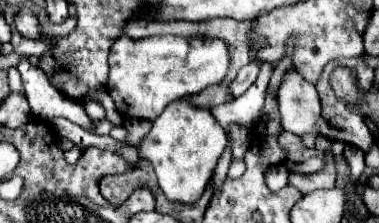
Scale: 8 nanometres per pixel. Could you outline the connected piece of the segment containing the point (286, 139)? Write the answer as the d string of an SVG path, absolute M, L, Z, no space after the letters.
M282 131L278 135L278 143L286 151L288 159L292 159L292 161L304 161L304 159L316 155L316 151L308 149L298 135L292 135L292 133L286 133L286 131Z

